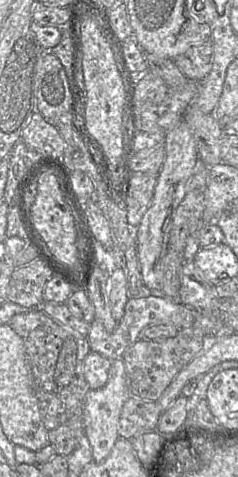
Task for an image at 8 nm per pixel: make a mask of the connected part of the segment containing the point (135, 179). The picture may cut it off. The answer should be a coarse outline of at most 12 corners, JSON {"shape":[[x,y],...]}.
{"shape":[[133,173],[127,222],[137,227],[151,204],[157,174]]}

